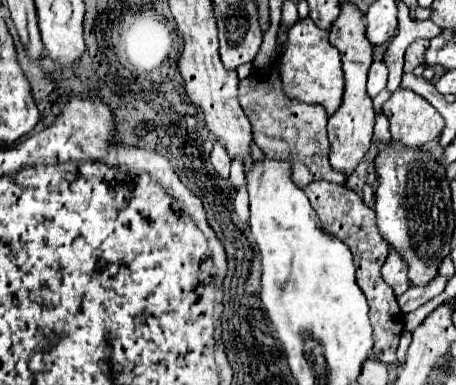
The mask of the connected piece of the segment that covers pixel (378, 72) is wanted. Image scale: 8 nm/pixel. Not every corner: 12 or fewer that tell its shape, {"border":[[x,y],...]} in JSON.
{"border":[[375,60],[367,74],[367,94],[375,98],[387,84],[387,66]]}

